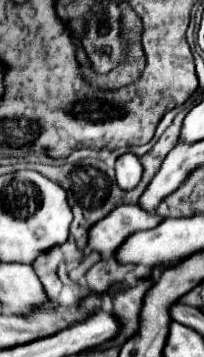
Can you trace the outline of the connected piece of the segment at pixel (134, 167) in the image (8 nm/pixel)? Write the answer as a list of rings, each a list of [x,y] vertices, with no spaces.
[[[131,152],[119,156],[115,170],[117,170],[117,184],[123,190],[133,190],[141,182],[143,166],[141,166],[141,160]]]

